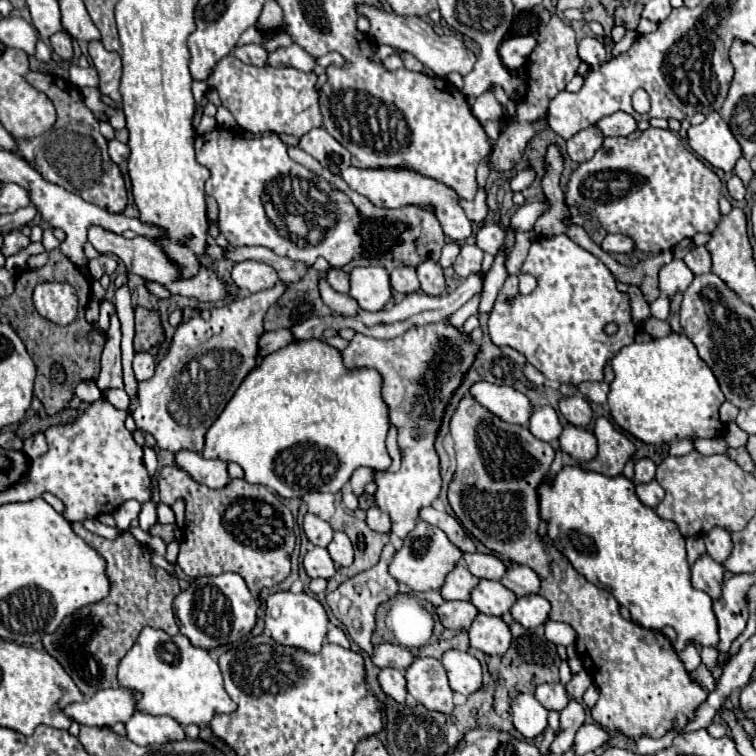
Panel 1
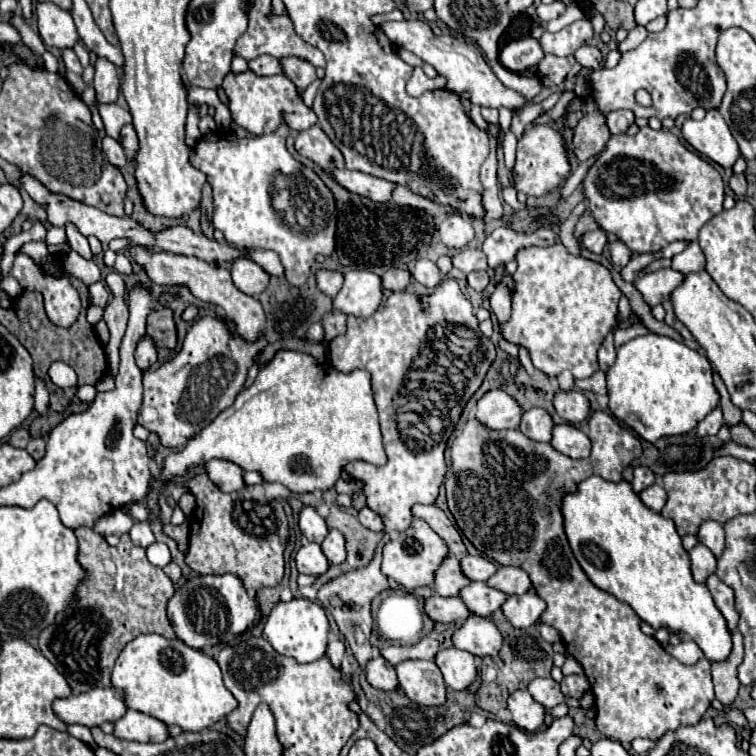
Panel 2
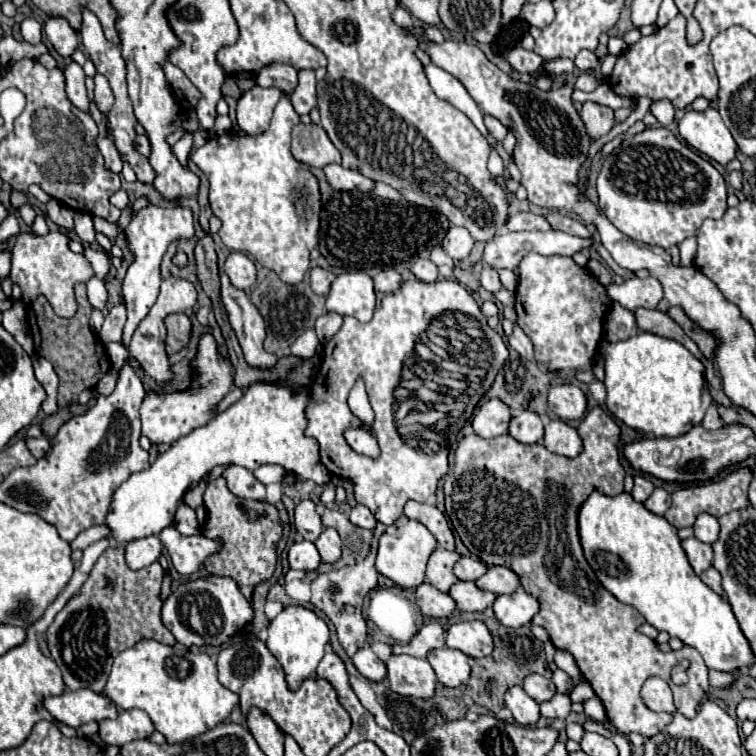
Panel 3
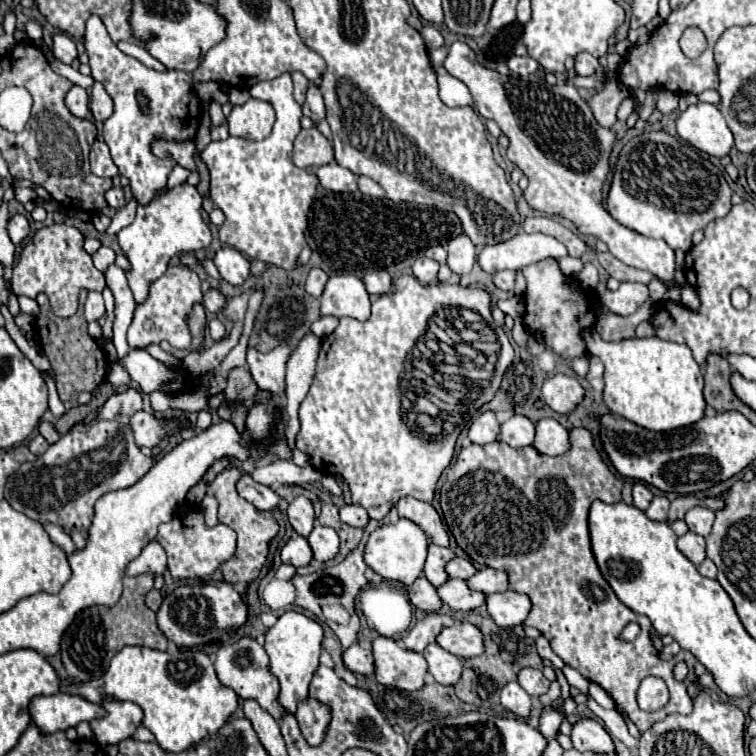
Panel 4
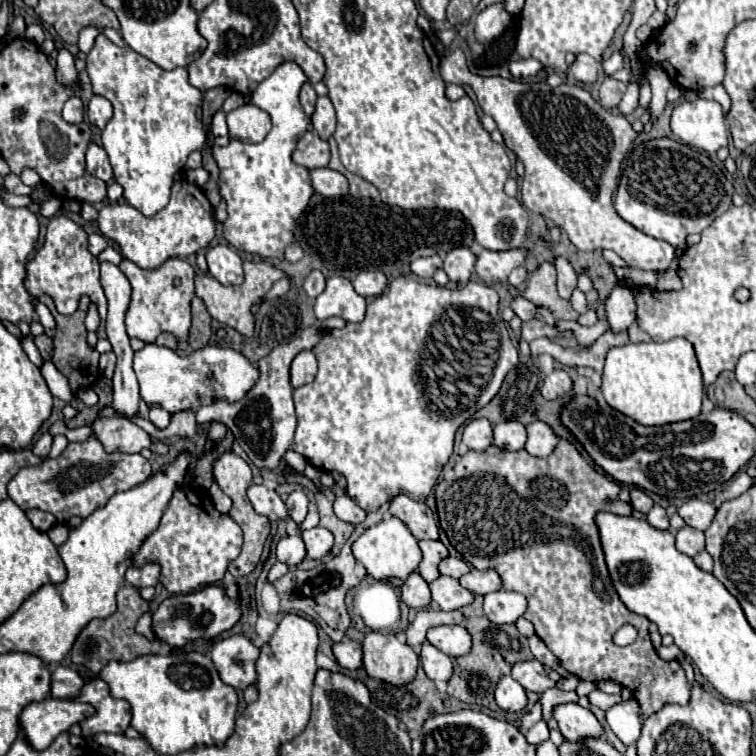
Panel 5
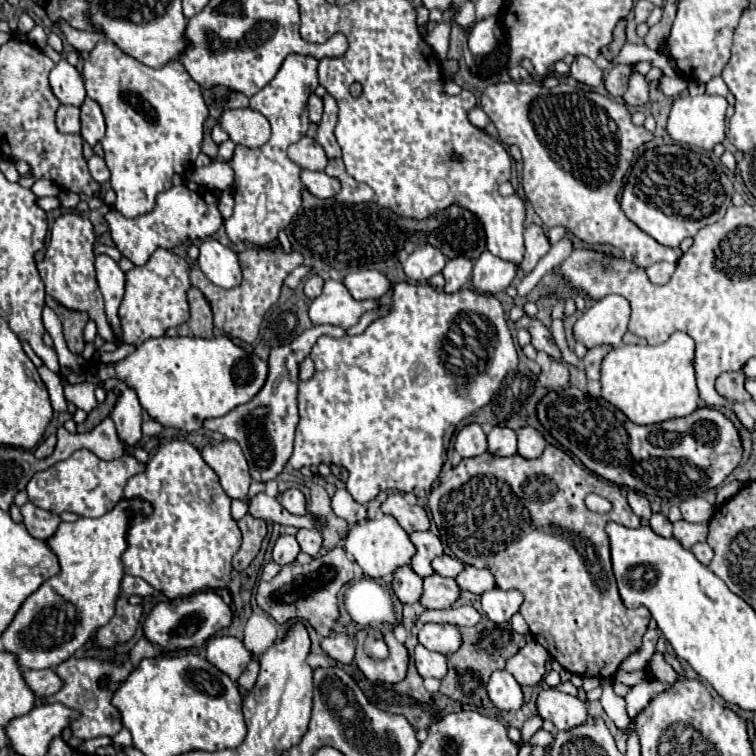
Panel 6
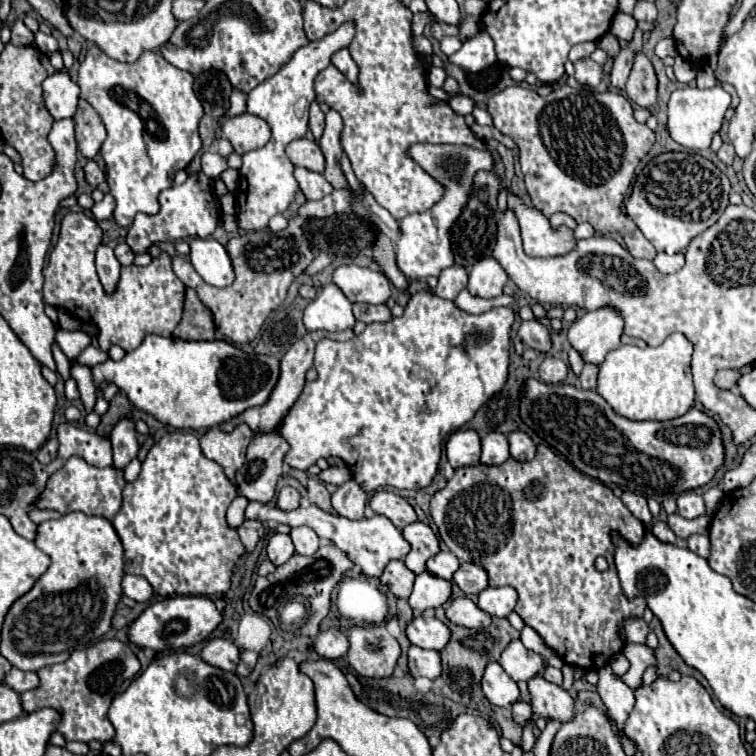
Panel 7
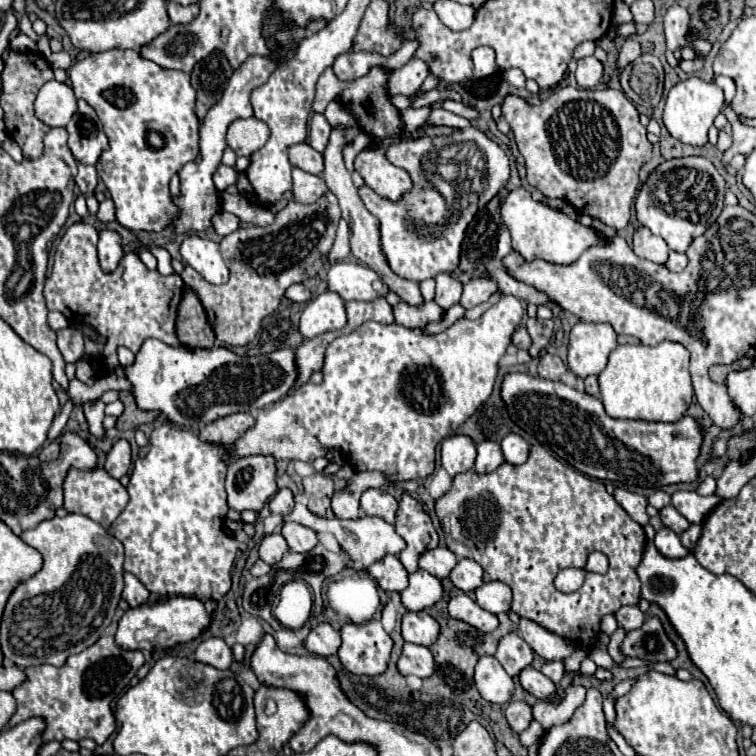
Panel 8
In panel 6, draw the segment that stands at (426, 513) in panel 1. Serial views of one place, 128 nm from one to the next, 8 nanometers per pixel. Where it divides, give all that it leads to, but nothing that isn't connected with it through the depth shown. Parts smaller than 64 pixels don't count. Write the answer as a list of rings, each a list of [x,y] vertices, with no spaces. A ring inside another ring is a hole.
[[[390,494],[386,498],[386,502],[380,506],[384,514],[390,514],[398,520],[398,524],[408,532],[424,532],[430,530],[430,518],[426,514],[426,510],[418,504],[410,504],[404,494]]]

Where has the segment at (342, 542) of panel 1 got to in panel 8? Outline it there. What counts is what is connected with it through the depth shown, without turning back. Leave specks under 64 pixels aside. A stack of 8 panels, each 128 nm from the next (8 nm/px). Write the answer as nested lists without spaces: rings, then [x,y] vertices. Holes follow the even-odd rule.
[[[294,522],[282,526],[282,536],[286,538],[292,552],[308,552],[318,544],[318,536],[314,530]]]

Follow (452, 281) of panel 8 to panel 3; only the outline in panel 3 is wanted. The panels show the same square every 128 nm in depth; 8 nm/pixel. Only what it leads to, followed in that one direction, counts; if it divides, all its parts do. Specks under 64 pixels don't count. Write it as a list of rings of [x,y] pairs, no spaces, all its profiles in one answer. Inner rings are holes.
[[[450,226],[448,234],[442,240],[442,248],[444,252],[452,258],[452,260],[464,260],[468,258],[472,246],[474,246],[474,238],[468,234],[468,230],[464,230],[462,226]]]

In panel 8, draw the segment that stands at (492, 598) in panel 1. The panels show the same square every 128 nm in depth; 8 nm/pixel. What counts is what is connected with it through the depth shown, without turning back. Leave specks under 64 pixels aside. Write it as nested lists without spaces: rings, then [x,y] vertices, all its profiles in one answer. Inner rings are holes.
[[[418,570],[410,574],[410,584],[400,596],[402,604],[410,612],[420,612],[434,606],[442,598],[442,582],[426,570]]]

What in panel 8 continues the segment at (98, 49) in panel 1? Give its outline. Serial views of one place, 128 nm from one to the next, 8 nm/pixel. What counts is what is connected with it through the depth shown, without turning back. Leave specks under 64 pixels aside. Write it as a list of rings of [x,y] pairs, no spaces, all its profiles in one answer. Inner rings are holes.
[[[78,100],[78,112],[66,124],[66,130],[70,134],[68,148],[82,164],[96,164],[102,150],[108,148],[108,138],[98,116],[84,100]]]

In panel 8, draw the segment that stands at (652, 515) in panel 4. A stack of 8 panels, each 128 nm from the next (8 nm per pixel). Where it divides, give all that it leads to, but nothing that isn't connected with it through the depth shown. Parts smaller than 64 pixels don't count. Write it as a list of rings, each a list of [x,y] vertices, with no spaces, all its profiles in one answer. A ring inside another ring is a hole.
[[[666,526],[656,532],[654,544],[656,544],[656,548],[658,548],[664,556],[668,556],[668,558],[682,558],[682,556],[688,554],[688,550],[680,544],[678,534],[672,532],[672,530],[668,530]]]

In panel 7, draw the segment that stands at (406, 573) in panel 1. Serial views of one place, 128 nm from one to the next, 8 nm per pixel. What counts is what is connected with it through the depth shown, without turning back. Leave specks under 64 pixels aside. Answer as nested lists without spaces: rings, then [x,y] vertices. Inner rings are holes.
[[[250,502],[248,508],[246,508],[246,518],[260,520],[260,522],[274,520],[274,522],[288,524],[288,526],[302,526],[302,524],[306,524],[306,526],[314,528],[314,532],[320,538],[326,538],[326,540],[334,542],[340,550],[344,550],[348,554],[348,558],[356,566],[360,566],[362,574],[374,576],[374,578],[380,578],[380,574],[384,572],[384,566],[388,566],[390,560],[404,560],[408,550],[410,550],[410,546],[408,546],[406,538],[402,536],[402,532],[396,526],[392,526],[392,522],[388,522],[388,518],[384,518],[384,516],[362,518],[362,520],[348,520],[348,518],[338,516],[338,514],[328,514],[328,512],[320,510],[314,504],[310,504],[306,508],[300,506],[300,508],[292,510],[292,512],[284,512],[278,506],[272,506],[272,504]]]

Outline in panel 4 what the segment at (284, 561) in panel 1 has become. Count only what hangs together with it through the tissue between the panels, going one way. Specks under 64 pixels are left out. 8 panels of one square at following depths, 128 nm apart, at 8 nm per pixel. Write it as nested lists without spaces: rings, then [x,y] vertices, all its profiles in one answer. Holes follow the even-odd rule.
[[[226,468],[210,484],[210,492],[218,500],[218,520],[222,524],[230,526],[232,530],[236,530],[236,534],[238,534],[236,552],[234,552],[234,556],[228,562],[220,564],[220,572],[224,576],[224,580],[230,582],[230,584],[236,584],[236,582],[246,582],[248,584],[248,582],[252,582],[252,580],[258,578],[262,566],[266,564],[270,540],[278,534],[280,526],[278,526],[276,518],[272,516],[272,512],[256,510],[256,506],[252,506],[250,502],[246,502],[244,498],[238,496],[238,492],[236,492],[236,480],[238,478],[240,478],[240,470]]]

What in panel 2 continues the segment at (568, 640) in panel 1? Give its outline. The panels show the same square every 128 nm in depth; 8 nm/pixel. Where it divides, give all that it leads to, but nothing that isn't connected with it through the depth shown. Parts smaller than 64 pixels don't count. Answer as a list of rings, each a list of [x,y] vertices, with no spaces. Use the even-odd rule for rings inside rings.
[[[540,624],[540,636],[544,638],[544,640],[548,640],[548,642],[562,642],[562,636],[560,636],[560,632],[554,628],[554,626],[550,626],[550,624]]]

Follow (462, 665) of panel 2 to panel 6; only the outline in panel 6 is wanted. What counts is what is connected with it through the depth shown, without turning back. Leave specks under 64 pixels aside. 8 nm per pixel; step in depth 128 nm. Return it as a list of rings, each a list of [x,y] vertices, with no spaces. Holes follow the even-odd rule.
[[[422,644],[416,646],[416,654],[414,654],[414,660],[416,660],[416,668],[420,672],[422,678],[438,678],[442,680],[444,674],[448,672],[448,664],[446,664],[446,656],[440,654],[440,652],[432,652],[428,648],[424,648]]]

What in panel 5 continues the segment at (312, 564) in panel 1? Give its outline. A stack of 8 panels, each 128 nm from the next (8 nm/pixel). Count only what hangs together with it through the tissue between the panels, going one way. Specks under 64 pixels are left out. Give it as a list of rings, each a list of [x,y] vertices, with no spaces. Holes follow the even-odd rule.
[[[286,536],[278,542],[276,546],[276,556],[280,562],[288,564],[290,568],[296,568],[304,556],[306,556],[306,546],[300,536]]]

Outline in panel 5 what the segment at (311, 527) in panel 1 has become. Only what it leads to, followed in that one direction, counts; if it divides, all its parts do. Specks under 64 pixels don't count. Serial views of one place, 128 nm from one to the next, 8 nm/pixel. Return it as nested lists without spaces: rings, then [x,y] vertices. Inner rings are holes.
[[[296,490],[288,496],[286,500],[286,508],[288,508],[288,514],[290,518],[296,522],[296,524],[302,524],[306,514],[308,514],[308,498],[302,490]]]

